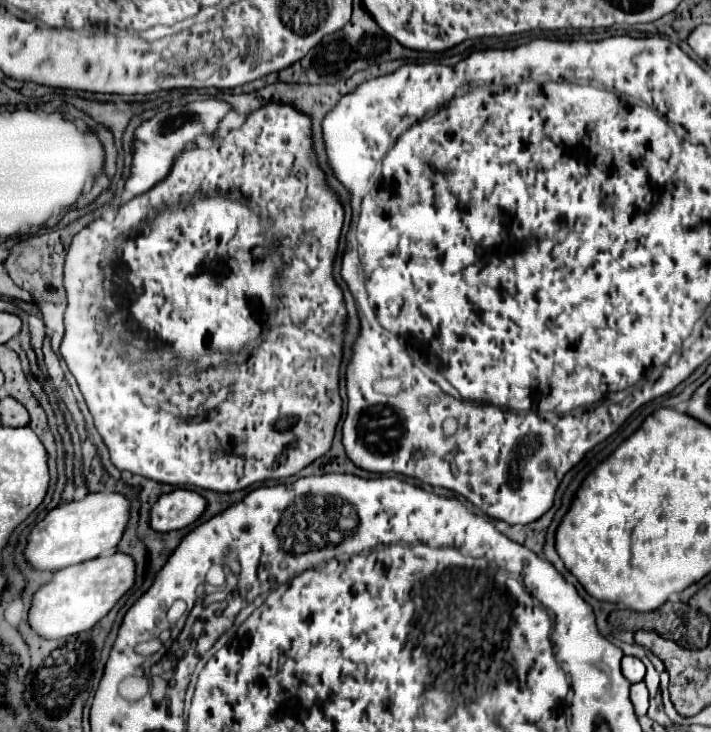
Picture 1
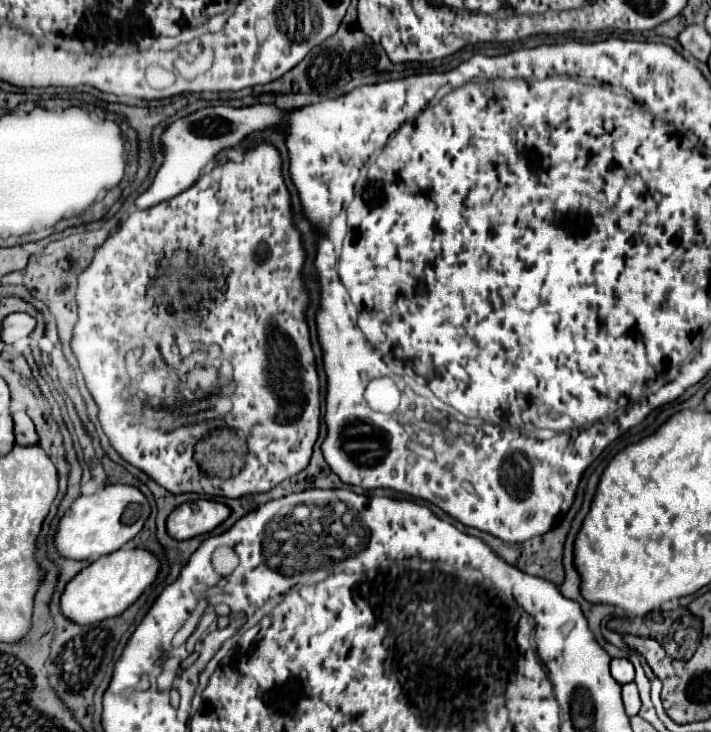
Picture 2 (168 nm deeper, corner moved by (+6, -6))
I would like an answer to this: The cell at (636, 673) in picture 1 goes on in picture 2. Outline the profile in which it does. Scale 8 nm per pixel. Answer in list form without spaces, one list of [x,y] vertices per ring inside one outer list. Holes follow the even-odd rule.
[[[612,659],[610,671],[612,671],[612,677],[614,677],[620,685],[634,681],[634,667],[632,667],[632,663],[630,663],[628,659]]]

